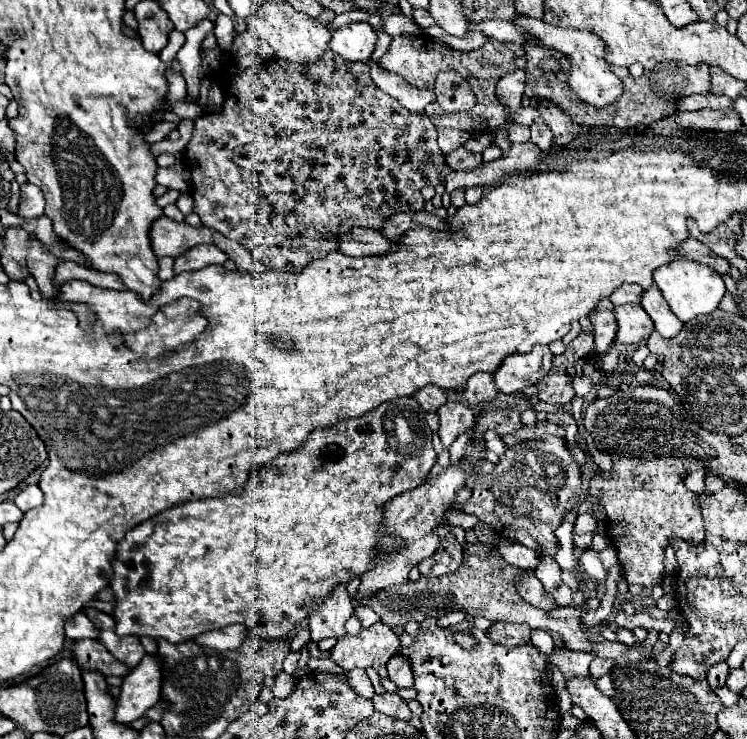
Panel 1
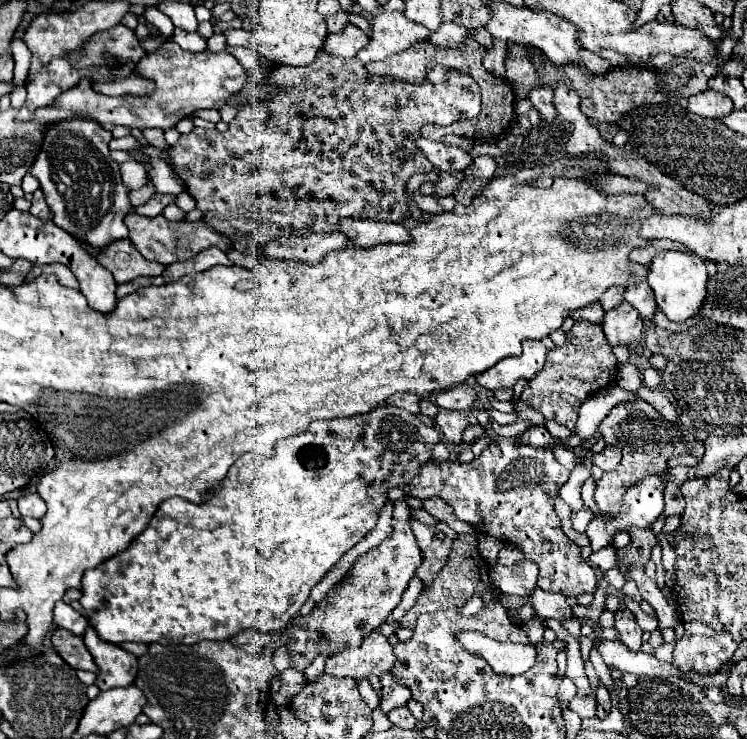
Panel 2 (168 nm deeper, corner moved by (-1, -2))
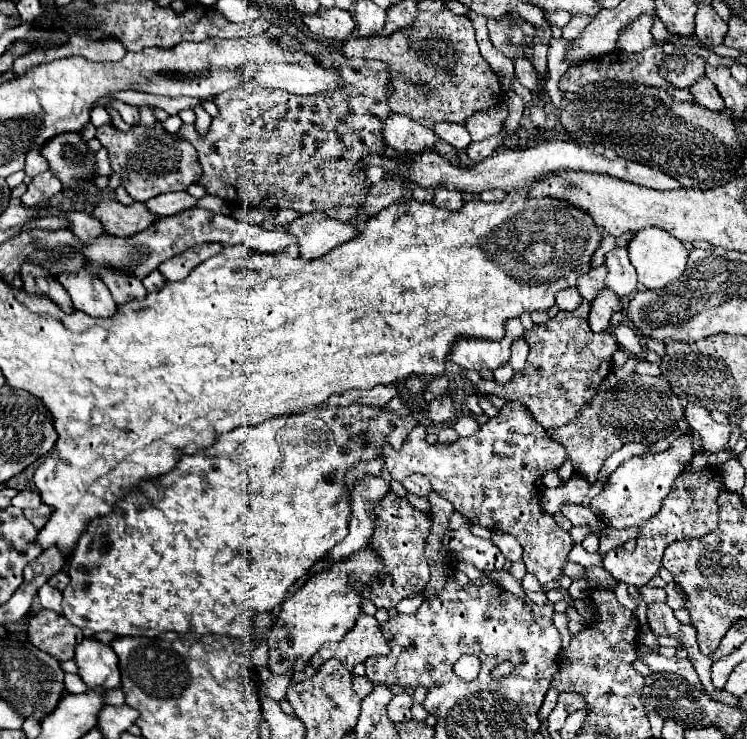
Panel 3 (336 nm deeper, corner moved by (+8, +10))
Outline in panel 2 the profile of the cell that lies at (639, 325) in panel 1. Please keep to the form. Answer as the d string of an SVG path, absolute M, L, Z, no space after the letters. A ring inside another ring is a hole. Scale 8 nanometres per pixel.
M621 302L619 306L605 312L601 326L605 332L605 340L611 346L635 342L643 334L643 320L629 302Z

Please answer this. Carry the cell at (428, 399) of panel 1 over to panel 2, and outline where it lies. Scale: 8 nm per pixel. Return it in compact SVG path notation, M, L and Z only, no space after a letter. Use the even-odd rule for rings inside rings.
M395 394L385 404L397 406L397 408L403 408L403 410L409 410L411 414L417 414L419 412L419 396L415 396L415 394Z

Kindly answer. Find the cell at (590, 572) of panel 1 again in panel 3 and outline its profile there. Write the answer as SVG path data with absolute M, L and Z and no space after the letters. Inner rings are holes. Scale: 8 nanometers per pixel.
M686 468L676 478L672 492L664 498L660 512L656 516L652 516L652 520L648 520L642 526L640 536L636 540L636 550L634 552L626 552L624 548L610 550L604 556L604 568L616 580L628 582L632 586L644 586L644 584L648 584L650 578L654 578L658 574L662 554L664 554L668 544L672 544L676 540L684 540L684 538L702 538L708 532L716 530L716 524L718 524L716 496L722 490L722 486L718 486L714 480L710 480L710 476L714 476L714 472L710 472L710 468L696 472L696 474L690 474Z

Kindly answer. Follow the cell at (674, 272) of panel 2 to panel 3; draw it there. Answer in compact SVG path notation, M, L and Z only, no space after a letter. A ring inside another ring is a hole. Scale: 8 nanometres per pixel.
M660 228L640 230L636 234L636 238L630 240L628 254L630 254L630 262L634 264L634 268L638 272L638 282L644 284L648 290L666 288L668 284L676 282L684 274L684 268L686 268L686 262L688 262L686 246L680 240L676 240L672 234L668 234Z

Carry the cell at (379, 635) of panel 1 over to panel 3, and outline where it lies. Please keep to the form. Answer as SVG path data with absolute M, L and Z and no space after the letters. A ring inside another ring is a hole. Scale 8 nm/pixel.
M362 614L356 620L356 628L336 644L324 644L324 648L310 660L312 666L322 666L326 660L336 658L350 670L356 664L366 662L374 654L388 654L388 644L380 632L380 624L374 616Z

